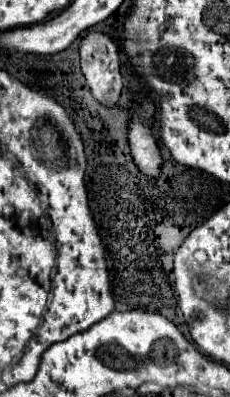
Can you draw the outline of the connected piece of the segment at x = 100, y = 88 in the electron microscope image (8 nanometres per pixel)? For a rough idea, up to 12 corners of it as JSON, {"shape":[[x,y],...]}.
{"shape":[[88,31],[80,67],[92,95],[106,107],[120,99],[116,43]]}

